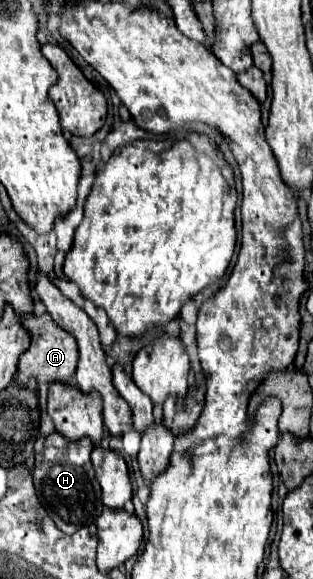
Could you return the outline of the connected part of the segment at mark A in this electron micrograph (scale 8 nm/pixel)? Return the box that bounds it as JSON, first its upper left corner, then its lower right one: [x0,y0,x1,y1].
[18,314,78,386]

